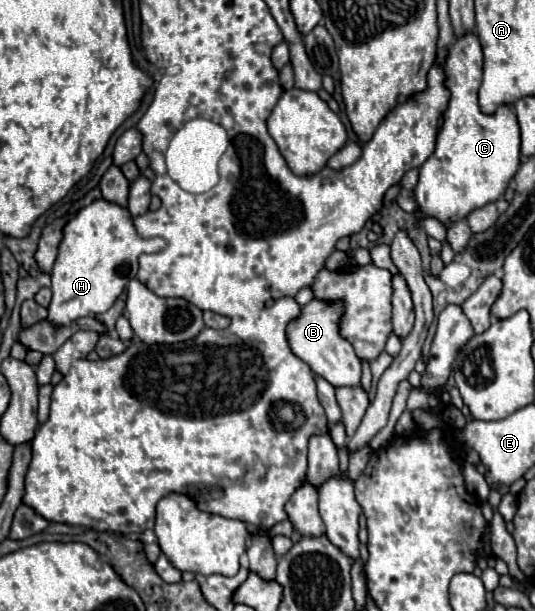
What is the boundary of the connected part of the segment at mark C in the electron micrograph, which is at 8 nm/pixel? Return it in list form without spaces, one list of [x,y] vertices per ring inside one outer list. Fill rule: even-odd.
[[[467,33],[459,37],[449,49],[445,63],[447,87],[451,91],[449,107],[443,113],[443,127],[437,135],[437,147],[433,155],[419,167],[419,179],[413,189],[417,203],[417,219],[439,219],[445,227],[455,217],[467,217],[473,209],[497,201],[509,181],[519,169],[519,123],[507,105],[501,105],[493,115],[485,115],[477,103],[477,89],[481,85],[483,51],[477,35]]]

